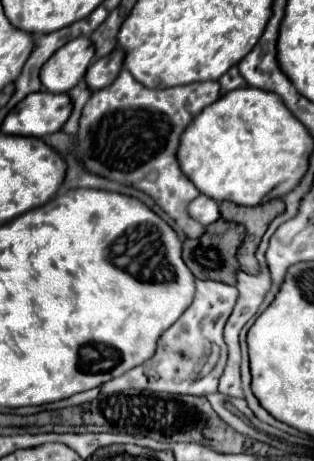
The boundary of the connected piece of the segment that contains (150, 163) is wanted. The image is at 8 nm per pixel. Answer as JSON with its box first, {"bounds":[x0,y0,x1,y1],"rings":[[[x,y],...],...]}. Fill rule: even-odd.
{"bounds":[78,70,220,238],"rings":[[[122,70],[120,76],[114,80],[114,84],[102,88],[102,90],[96,90],[90,96],[88,104],[84,106],[84,112],[80,118],[80,130],[78,130],[80,156],[90,172],[100,174],[110,180],[116,180],[116,182],[122,182],[122,184],[128,184],[128,186],[134,186],[136,190],[150,194],[156,200],[156,204],[180,226],[180,230],[184,232],[186,238],[198,238],[206,232],[206,228],[188,216],[188,204],[196,196],[200,196],[200,192],[180,170],[176,150],[178,150],[180,136],[186,130],[186,126],[206,106],[210,106],[218,98],[220,98],[218,82],[196,82],[196,84],[188,84],[188,86],[174,86],[168,90],[154,92],[154,90],[144,88],[140,82],[136,82],[128,70]]]}

